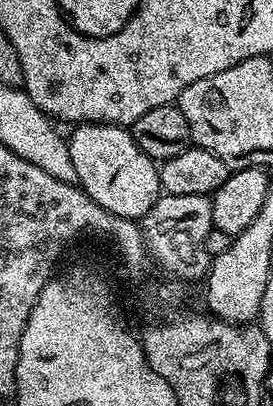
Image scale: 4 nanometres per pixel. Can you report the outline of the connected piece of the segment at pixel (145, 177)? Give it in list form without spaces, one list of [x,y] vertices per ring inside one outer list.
[[[99,121],[80,123],[75,126],[72,134],[67,134],[68,150],[70,151],[70,163],[74,163],[76,181],[84,194],[98,207],[110,211],[114,215],[124,217],[127,221],[139,222],[154,207],[154,203],[162,195],[160,188],[160,171],[157,162],[147,157],[137,147],[136,141],[132,138],[131,128],[123,125],[110,125]]]

